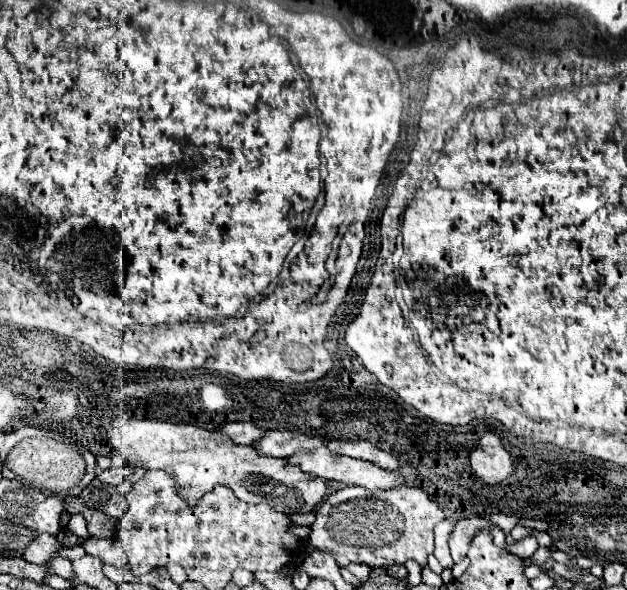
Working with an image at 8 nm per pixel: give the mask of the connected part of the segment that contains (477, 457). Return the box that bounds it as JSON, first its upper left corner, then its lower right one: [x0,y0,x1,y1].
[471,431,515,487]

